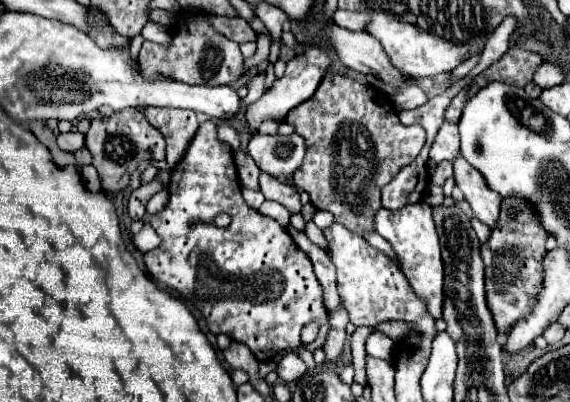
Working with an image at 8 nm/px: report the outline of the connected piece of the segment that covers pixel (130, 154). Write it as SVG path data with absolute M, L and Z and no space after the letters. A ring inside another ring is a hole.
M100 107L100 115L102 119L94 119L86 133L86 147L92 153L92 165L100 175L102 189L122 191L128 185L128 175L132 175L142 161L162 161L166 157L166 143L152 125L146 125L146 117L136 109L112 111Z

